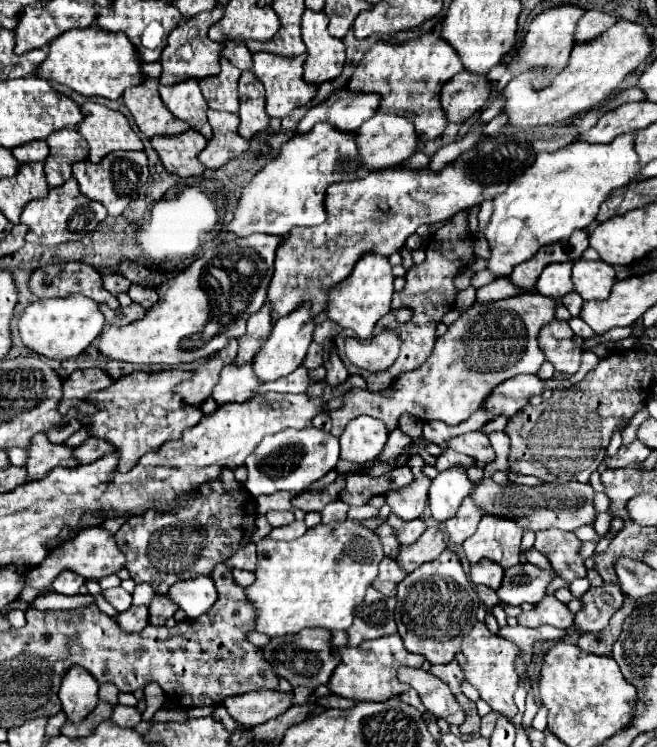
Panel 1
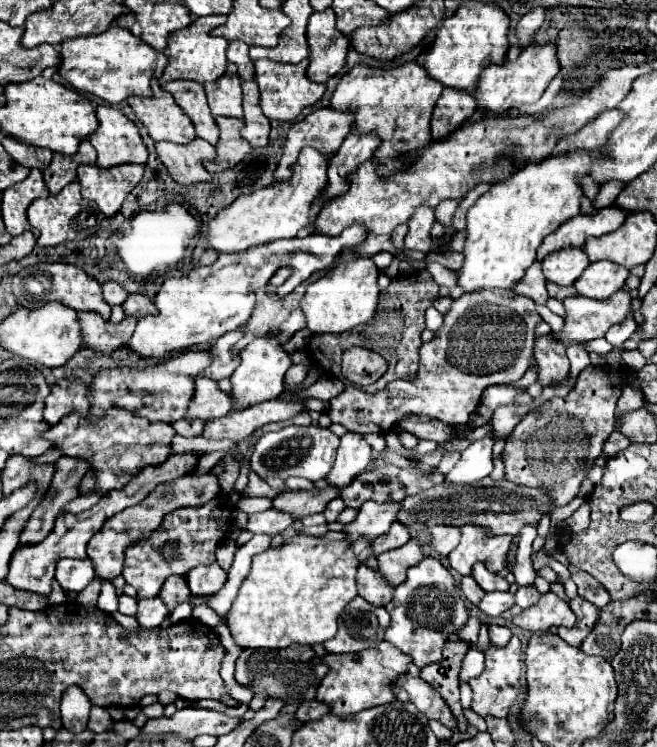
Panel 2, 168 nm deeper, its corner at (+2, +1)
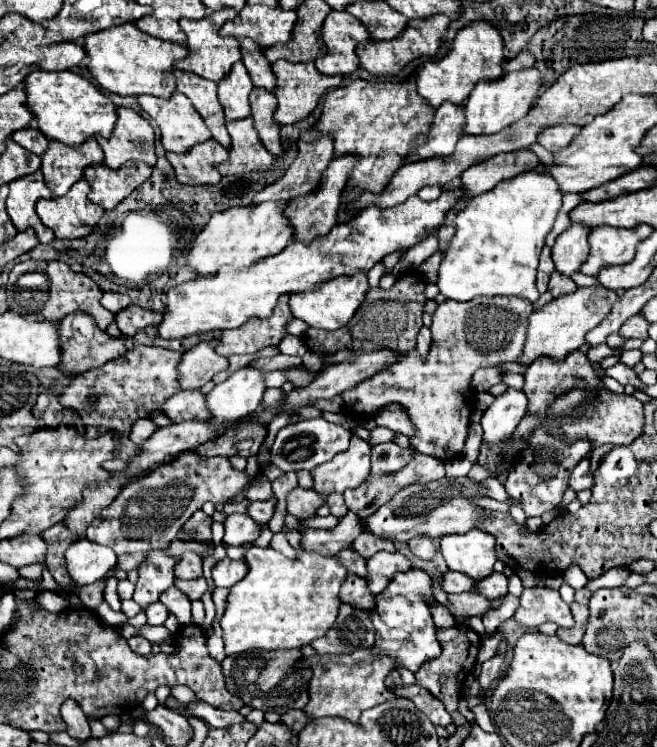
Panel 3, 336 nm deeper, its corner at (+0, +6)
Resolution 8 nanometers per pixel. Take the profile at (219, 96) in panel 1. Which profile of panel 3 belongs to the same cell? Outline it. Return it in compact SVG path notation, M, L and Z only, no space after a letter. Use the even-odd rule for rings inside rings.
M242 61L232 67L232 73L218 83L218 97L226 113L226 121L244 119L250 115L248 95L252 93L254 83Z

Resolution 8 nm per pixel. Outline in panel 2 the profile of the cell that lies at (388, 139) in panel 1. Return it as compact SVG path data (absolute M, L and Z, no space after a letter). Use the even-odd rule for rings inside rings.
M348 134L346 136L340 150L330 158L328 188L326 188L324 200L332 196L340 196L348 190L348 184L344 184L344 180L358 170L358 164L374 156L376 146L380 146L380 138L376 138L376 134Z

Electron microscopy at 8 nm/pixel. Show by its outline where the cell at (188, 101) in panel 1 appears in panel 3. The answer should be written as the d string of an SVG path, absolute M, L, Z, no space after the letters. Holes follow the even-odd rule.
M176 69L174 77L176 77L176 83L178 83L176 89L192 101L196 111L202 115L206 127L210 129L212 137L220 145L230 149L230 135L226 131L226 119L224 119L222 105L218 101L218 93L216 93L218 85L214 81L202 79L194 73L186 73L186 71L180 71L180 69Z

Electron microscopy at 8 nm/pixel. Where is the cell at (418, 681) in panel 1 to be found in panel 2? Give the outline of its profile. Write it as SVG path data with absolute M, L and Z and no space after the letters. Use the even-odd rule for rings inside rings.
M400 674L400 678L396 678L396 684L406 688L406 692L410 694L410 702L416 704L416 708L422 714L426 714L430 720L438 720L444 726L456 730L458 724L454 714L448 710L444 698L440 698L440 694L436 694L436 690L428 686L428 682L424 682L422 678L414 678L410 674Z

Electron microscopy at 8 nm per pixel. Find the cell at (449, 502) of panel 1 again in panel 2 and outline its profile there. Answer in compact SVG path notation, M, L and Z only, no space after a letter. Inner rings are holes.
M492 434L472 442L456 462L456 466L444 476L446 482L476 482L486 478L492 470Z

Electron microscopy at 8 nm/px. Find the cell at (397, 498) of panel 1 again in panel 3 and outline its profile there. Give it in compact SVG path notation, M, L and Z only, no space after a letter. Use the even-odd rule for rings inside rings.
M348 513L334 529L308 529L300 539L304 551L316 551L322 555L334 555L340 549L350 547L350 543L362 533L360 519Z

